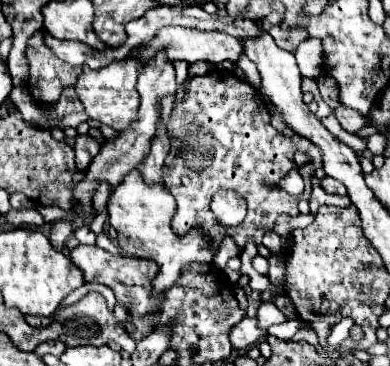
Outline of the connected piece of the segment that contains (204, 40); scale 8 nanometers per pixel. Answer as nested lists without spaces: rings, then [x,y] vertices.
[[[167,26],[167,28],[161,28],[159,34],[151,40],[151,44],[147,48],[141,50],[141,56],[135,56],[139,62],[147,62],[159,48],[167,50],[167,56],[169,60],[185,60],[189,64],[193,62],[209,62],[209,64],[221,64],[225,60],[237,64],[241,54],[243,54],[243,44],[241,40],[233,38],[233,36],[227,36],[227,34],[221,34],[221,32],[201,32],[201,30],[191,30],[191,28],[179,28],[179,26]]]

